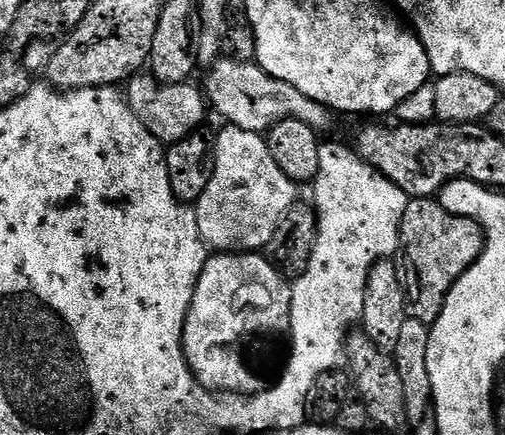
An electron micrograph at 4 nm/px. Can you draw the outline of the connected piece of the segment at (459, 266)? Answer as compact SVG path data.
M419 197L403 211L399 272L405 288L405 311L412 320L433 326L443 303L457 280L479 259L485 246L485 232L478 221L448 213L440 200Z

